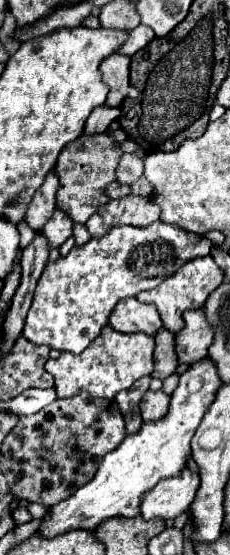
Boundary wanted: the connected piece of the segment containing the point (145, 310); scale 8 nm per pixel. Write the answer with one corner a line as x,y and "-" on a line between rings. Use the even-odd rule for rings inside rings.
124,298
112,310
110,326
114,326
118,332
144,332
154,336
162,326
162,320
154,304
144,304
136,298

